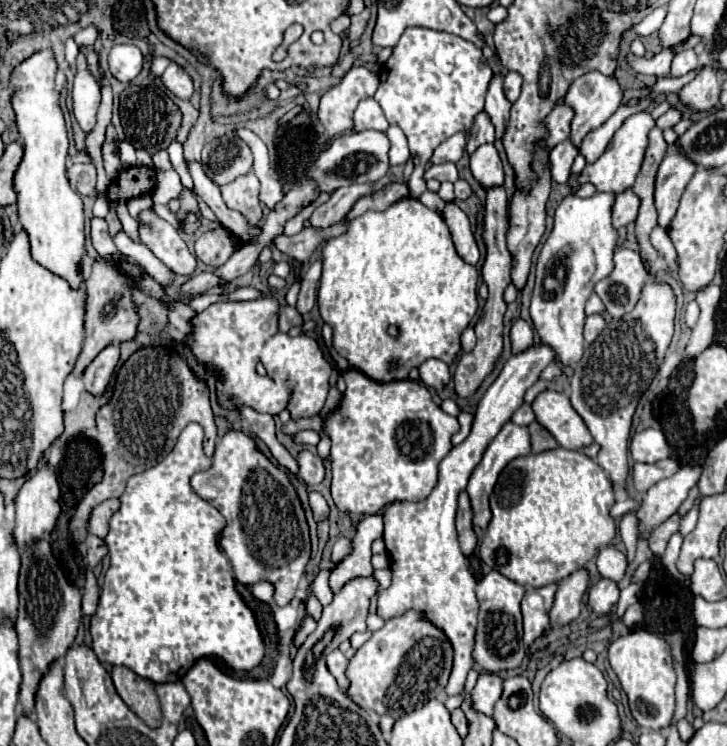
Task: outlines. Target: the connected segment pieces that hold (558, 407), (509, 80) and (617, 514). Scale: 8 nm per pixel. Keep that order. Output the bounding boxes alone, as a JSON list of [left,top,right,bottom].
[[532,390,592,450],[504,72,522,102],[610,498,640,519]]

